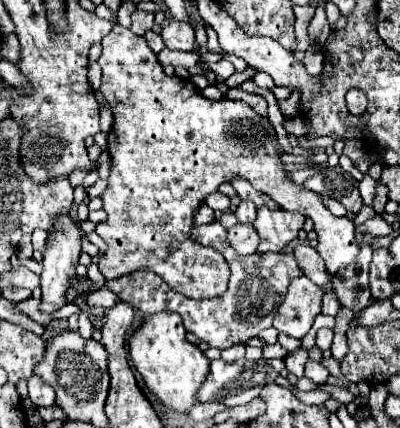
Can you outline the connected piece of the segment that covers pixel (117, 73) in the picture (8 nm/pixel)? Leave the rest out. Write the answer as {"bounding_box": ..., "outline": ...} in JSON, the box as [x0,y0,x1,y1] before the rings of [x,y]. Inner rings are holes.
{"bounding_box":[95,23,359,299],"outline":[[[119,23],[113,25],[111,33],[107,35],[107,39],[101,41],[101,45],[103,45],[103,53],[101,53],[101,57],[99,57],[99,65],[101,65],[101,69],[103,69],[103,81],[101,81],[101,89],[99,89],[99,91],[103,93],[103,97],[107,99],[107,103],[111,105],[113,117],[115,117],[115,123],[113,123],[109,135],[107,135],[107,141],[109,141],[109,147],[107,147],[107,149],[109,149],[109,153],[111,153],[109,185],[107,185],[103,197],[101,197],[101,199],[103,199],[103,209],[107,211],[107,221],[105,221],[105,223],[99,223],[97,229],[95,229],[97,235],[107,243],[107,251],[105,251],[105,255],[103,255],[101,261],[99,261],[99,271],[105,275],[105,279],[119,279],[119,277],[123,277],[123,275],[135,271],[135,269],[147,267],[147,269],[155,271],[159,277],[163,277],[163,281],[165,281],[173,291],[177,291],[177,293],[181,293],[181,295],[187,295],[189,299],[211,299],[211,297],[223,295],[223,291],[227,291],[227,281],[229,281],[229,267],[227,267],[223,255],[217,253],[217,251],[211,249],[211,247],[203,247],[203,245],[199,245],[199,243],[193,243],[193,241],[189,239],[189,235],[191,235],[191,229],[193,229],[193,215],[195,215],[195,211],[199,209],[199,205],[203,203],[203,199],[205,199],[209,193],[215,193],[221,183],[229,183],[229,181],[235,179],[235,177],[241,177],[241,179],[249,181],[255,189],[259,189],[261,193],[269,195],[269,197],[271,197],[273,201],[277,201],[283,209],[297,209],[301,215],[307,215],[307,217],[313,221],[315,231],[317,231],[317,235],[319,235],[319,239],[317,239],[317,251],[319,251],[319,255],[323,257],[323,261],[325,261],[325,265],[327,265],[327,271],[329,271],[331,275],[335,275],[337,269],[347,267],[347,265],[351,265],[351,263],[355,261],[355,257],[359,255],[359,247],[355,245],[355,225],[353,225],[353,221],[347,219],[347,217],[335,217],[335,215],[319,201],[319,195],[317,195],[317,193],[307,191],[305,187],[297,187],[297,185],[293,185],[293,183],[287,179],[287,171],[283,169],[283,163],[281,163],[281,155],[283,155],[283,153],[281,153],[277,135],[275,135],[275,131],[273,131],[273,127],[271,127],[271,123],[269,123],[267,119],[261,119],[245,101],[233,101],[233,99],[211,101],[211,99],[205,99],[205,97],[201,95],[201,91],[195,87],[195,83],[193,83],[191,79],[167,77],[167,75],[163,73],[161,63],[157,61],[157,55],[149,49],[145,37],[143,37],[143,35],[135,35],[131,29],[121,27]]]}

